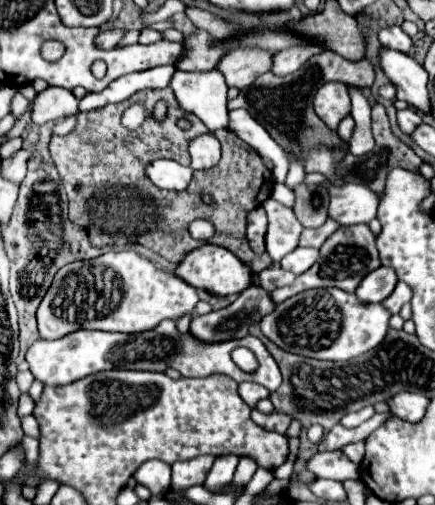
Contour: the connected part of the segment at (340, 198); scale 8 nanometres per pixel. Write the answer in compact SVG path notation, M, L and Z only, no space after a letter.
M346 183L344 187L332 189L330 199L330 217L336 219L340 225L354 225L354 223L368 223L376 217L380 197L366 185Z

